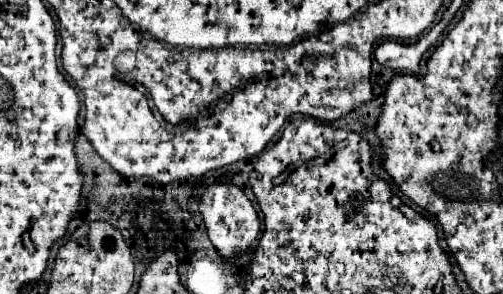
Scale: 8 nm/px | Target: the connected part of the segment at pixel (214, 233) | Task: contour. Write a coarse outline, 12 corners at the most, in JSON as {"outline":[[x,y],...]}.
{"outline":[[233,184],[205,190],[199,210],[221,258],[243,256],[261,222]]}

